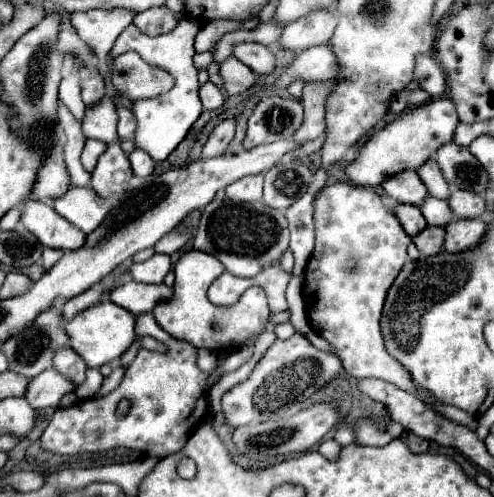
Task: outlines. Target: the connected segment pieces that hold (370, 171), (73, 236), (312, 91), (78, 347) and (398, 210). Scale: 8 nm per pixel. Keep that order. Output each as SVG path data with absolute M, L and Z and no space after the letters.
M439 97L431 99L419 107L405 109L403 115L399 115L395 121L387 123L383 129L375 131L367 143L363 143L357 151L357 157L343 169L349 183L355 183L357 187L379 187L385 177L401 173L405 169L421 167L431 153L435 153L443 143L453 141L453 131L459 123L459 117L455 113L455 105L451 99Z
M27 201L23 205L21 223L45 247L61 251L75 251L75 247L83 247L85 233L79 231L75 225L67 223L67 219L57 215L47 203Z
M335 79L305 83L303 97L301 97L301 103L305 107L305 121L303 121L303 127L299 127L299 131L293 135L295 141L305 143L305 141L311 141L323 133L325 103L327 103L327 97L331 95L331 91L335 89L335 85L337 85Z
M101 301L75 315L65 329L71 337L71 349L75 349L83 357L87 367L99 369L101 365L119 361L121 355L131 347L131 343L135 341L135 315L111 301Z
M397 205L395 207L395 217L399 219L399 223L403 225L403 229L407 231L409 237L417 235L427 225L423 221L423 215L421 215L417 205Z

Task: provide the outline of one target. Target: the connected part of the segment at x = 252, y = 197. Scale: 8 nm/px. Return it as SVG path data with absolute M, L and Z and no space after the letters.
M263 175L243 177L225 189L231 201L259 201L261 191L263 191Z

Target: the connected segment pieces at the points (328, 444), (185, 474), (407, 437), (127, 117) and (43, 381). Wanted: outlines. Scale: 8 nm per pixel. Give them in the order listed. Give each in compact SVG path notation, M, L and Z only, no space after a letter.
M323 439L323 441L319 443L318 451L331 461L338 458L340 450L341 445L339 445L339 443L335 443L333 439Z
M181 457L179 459L179 465L177 465L177 473L183 479L193 479L195 477L195 463L193 463L193 459L189 459L189 457Z
M405 433L399 439L403 439L407 443L407 447L409 447L411 453L425 453L427 451L427 439L421 439L421 437L411 435L411 433Z
M117 105L117 115L119 115L119 137L121 139L133 139L133 131L135 131L135 115L131 113L131 109Z
M49 369L43 371L41 375L33 377L29 389L27 389L27 401L33 409L43 409L43 407L59 407L59 401L63 395L73 393L77 387L59 375L59 371Z

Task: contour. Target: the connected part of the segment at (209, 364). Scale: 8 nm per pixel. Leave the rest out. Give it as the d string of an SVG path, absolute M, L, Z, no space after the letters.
M199 349L199 359L197 359L197 367L205 373L211 373L217 367L217 355L209 349Z

